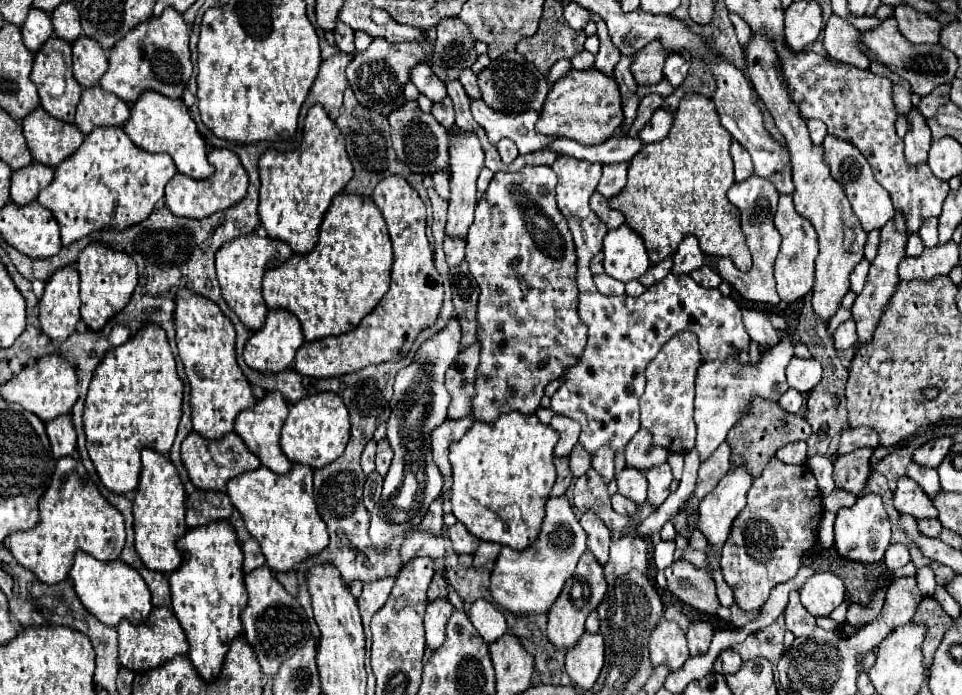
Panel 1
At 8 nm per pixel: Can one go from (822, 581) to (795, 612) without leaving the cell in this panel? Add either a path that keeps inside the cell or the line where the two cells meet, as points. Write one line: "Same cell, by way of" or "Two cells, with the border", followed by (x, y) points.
Two cells, with the border (799, 591), (800, 599), (803, 603), (803, 606), (805, 606), (805, 608), (811, 614), (813, 614), (813, 616), (816, 617)

